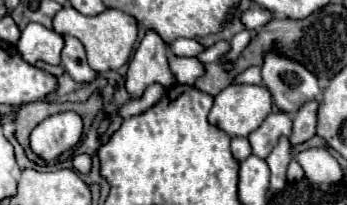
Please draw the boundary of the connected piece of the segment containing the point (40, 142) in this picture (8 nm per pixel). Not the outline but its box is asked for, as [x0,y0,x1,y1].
[30,113,82,161]

